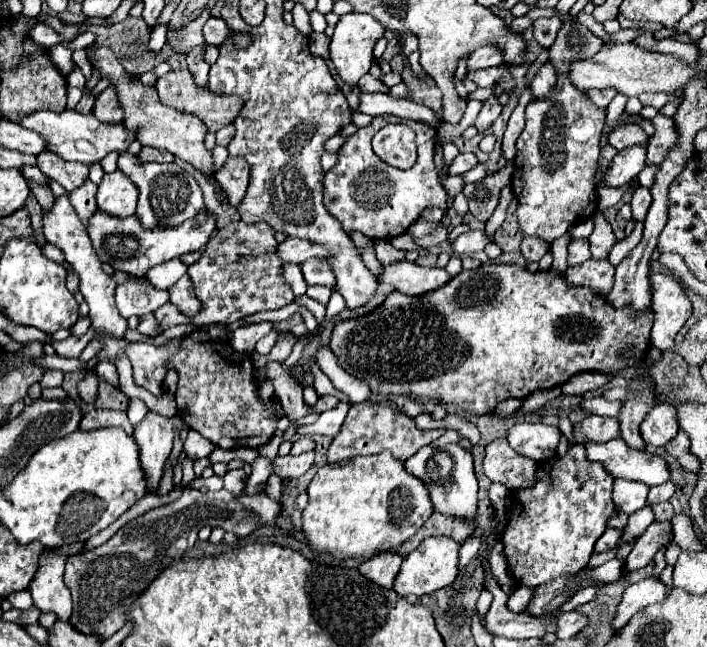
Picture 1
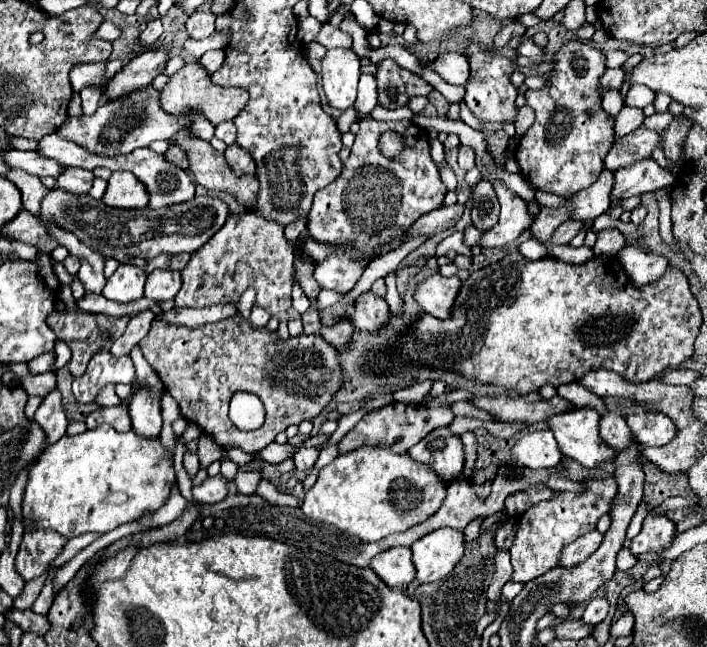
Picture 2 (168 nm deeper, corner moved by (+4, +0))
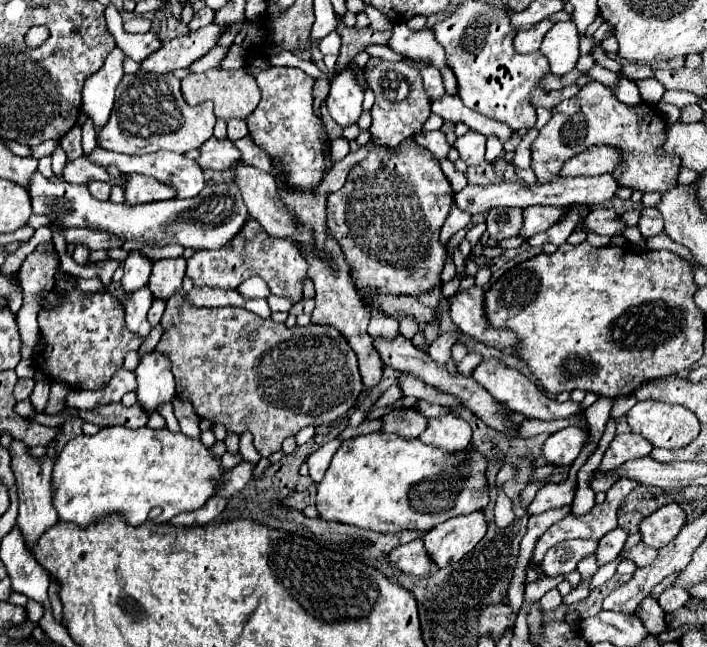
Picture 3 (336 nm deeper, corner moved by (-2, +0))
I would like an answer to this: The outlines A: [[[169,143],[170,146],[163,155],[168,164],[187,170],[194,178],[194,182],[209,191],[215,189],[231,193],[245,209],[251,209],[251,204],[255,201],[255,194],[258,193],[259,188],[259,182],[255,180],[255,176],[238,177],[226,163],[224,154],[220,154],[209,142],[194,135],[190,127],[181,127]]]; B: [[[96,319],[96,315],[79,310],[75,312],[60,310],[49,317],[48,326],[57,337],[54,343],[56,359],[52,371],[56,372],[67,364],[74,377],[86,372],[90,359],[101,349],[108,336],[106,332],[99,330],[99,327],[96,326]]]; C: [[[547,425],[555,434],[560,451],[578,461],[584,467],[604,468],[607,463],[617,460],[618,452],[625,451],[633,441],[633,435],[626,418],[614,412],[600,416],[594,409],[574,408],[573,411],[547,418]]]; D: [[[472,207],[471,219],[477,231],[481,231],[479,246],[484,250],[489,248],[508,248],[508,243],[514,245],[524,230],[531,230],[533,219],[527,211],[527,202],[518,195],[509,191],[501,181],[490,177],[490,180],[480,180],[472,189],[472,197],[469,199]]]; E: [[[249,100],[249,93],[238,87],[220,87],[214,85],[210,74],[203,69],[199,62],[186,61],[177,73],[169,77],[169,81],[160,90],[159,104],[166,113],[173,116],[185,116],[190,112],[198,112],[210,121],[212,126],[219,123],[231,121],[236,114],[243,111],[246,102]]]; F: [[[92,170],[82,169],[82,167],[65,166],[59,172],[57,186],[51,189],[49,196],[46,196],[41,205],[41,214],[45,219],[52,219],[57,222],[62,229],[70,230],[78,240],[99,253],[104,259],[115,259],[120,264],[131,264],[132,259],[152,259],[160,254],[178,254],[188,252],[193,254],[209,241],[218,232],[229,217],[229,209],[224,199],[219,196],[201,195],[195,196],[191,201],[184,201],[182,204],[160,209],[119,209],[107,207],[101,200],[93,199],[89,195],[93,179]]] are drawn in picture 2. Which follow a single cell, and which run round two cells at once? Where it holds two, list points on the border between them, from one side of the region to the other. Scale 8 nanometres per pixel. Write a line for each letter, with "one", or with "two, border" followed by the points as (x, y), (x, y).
A: two, border (170, 144), (174, 144), (184, 151), (188, 170)
B: two, border (57, 339), (63, 340), (70, 351), (71, 354), (67, 364)
C: two, border (601, 417), (597, 422), (599, 436), (607, 444), (619, 451)
D: two, border (490, 180), (489, 182), (495, 191), (500, 207), (497, 220), (489, 228), (481, 232)
E: one
F: two, border (55, 187), (74, 194), (88, 194)

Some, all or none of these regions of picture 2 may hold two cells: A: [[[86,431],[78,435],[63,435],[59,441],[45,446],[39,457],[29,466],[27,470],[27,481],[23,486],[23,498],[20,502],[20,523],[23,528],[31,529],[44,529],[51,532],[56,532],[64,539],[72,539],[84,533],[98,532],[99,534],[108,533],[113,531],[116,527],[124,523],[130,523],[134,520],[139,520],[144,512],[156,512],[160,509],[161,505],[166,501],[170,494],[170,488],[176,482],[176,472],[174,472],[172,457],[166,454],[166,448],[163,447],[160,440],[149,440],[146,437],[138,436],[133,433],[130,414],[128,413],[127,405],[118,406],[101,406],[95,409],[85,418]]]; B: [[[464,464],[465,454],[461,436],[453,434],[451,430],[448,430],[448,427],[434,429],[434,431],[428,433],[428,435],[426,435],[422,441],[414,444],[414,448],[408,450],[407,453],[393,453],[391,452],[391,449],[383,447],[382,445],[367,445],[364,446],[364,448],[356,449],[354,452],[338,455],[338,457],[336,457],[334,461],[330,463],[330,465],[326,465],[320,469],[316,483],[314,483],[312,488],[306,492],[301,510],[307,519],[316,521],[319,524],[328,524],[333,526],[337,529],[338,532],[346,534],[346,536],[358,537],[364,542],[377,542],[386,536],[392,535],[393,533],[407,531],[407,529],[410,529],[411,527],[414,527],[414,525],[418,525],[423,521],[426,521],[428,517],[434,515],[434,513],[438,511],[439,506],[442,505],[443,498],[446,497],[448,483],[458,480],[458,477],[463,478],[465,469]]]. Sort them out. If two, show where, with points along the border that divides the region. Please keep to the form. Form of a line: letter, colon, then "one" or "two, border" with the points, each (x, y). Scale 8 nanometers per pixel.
A: two, border (88, 429), (105, 422), (120, 431), (131, 430)
B: two, border (407, 452), (412, 459), (431, 468), (438, 477), (447, 483)

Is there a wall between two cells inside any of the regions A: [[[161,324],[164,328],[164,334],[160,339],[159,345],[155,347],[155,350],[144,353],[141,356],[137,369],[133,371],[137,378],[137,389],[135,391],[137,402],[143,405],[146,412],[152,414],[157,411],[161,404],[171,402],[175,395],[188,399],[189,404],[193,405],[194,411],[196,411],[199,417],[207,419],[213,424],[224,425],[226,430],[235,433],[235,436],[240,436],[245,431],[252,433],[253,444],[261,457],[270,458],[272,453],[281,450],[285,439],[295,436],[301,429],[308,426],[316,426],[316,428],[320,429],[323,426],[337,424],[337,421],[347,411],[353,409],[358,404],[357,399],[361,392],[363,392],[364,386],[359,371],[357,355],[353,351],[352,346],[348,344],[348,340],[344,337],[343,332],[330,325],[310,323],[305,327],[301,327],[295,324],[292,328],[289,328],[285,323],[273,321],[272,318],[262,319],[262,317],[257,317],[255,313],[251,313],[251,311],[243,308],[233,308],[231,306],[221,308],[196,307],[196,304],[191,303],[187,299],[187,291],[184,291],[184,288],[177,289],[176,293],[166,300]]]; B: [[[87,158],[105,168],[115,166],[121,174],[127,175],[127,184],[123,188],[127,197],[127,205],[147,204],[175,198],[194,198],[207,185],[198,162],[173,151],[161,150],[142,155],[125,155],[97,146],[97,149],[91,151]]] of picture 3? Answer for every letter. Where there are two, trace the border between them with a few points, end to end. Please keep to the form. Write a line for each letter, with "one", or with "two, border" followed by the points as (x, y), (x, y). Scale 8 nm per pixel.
A: two, border (155, 350), (162, 352), (171, 363), (170, 372), (174, 380), (175, 394)
B: two, border (127, 176), (135, 173), (152, 176), (165, 184), (169, 184), (175, 190), (177, 197)

